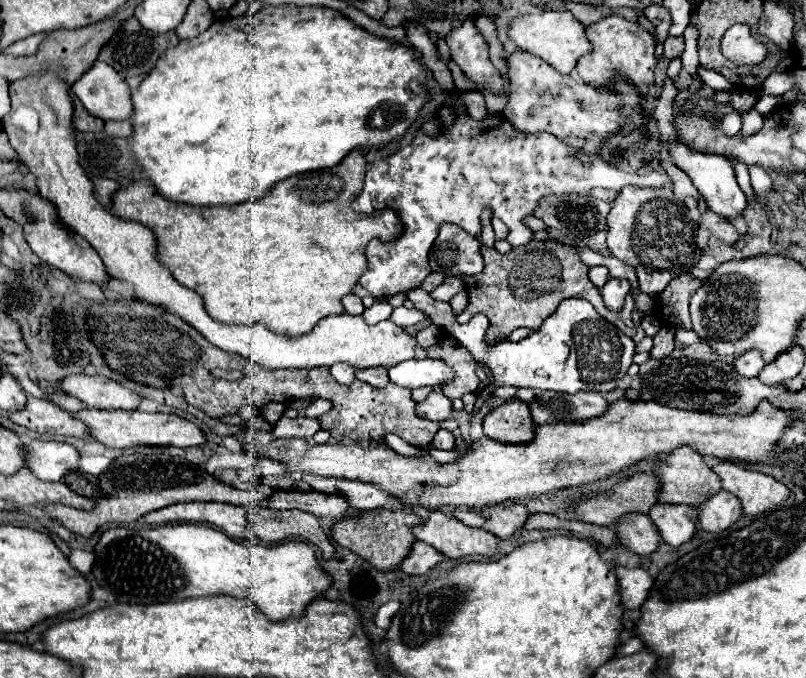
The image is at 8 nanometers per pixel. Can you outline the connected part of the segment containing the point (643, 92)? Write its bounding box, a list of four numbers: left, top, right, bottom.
[576,14,658,96]

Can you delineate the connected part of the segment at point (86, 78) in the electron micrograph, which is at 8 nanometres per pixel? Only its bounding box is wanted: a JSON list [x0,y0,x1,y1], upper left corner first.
[72,60,132,120]

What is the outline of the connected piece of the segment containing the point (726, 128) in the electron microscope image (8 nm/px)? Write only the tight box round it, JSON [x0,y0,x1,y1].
[718,112,742,136]

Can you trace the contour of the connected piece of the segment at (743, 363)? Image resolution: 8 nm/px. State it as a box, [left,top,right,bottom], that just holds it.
[732,352,766,378]

